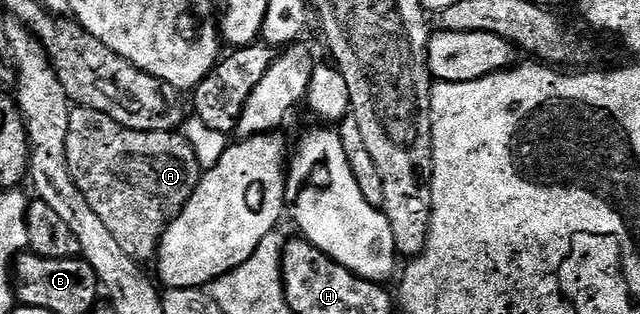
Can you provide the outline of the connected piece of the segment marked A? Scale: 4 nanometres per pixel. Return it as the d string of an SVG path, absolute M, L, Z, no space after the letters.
M78 107L71 111L65 155L69 159L69 175L73 175L73 183L77 183L81 195L89 199L89 207L97 211L101 223L109 227L109 232L117 243L121 243L125 255L140 263L147 263L150 257L152 260L158 254L159 241L167 224L193 195L201 176L197 155L182 132L133 131L99 111Z

